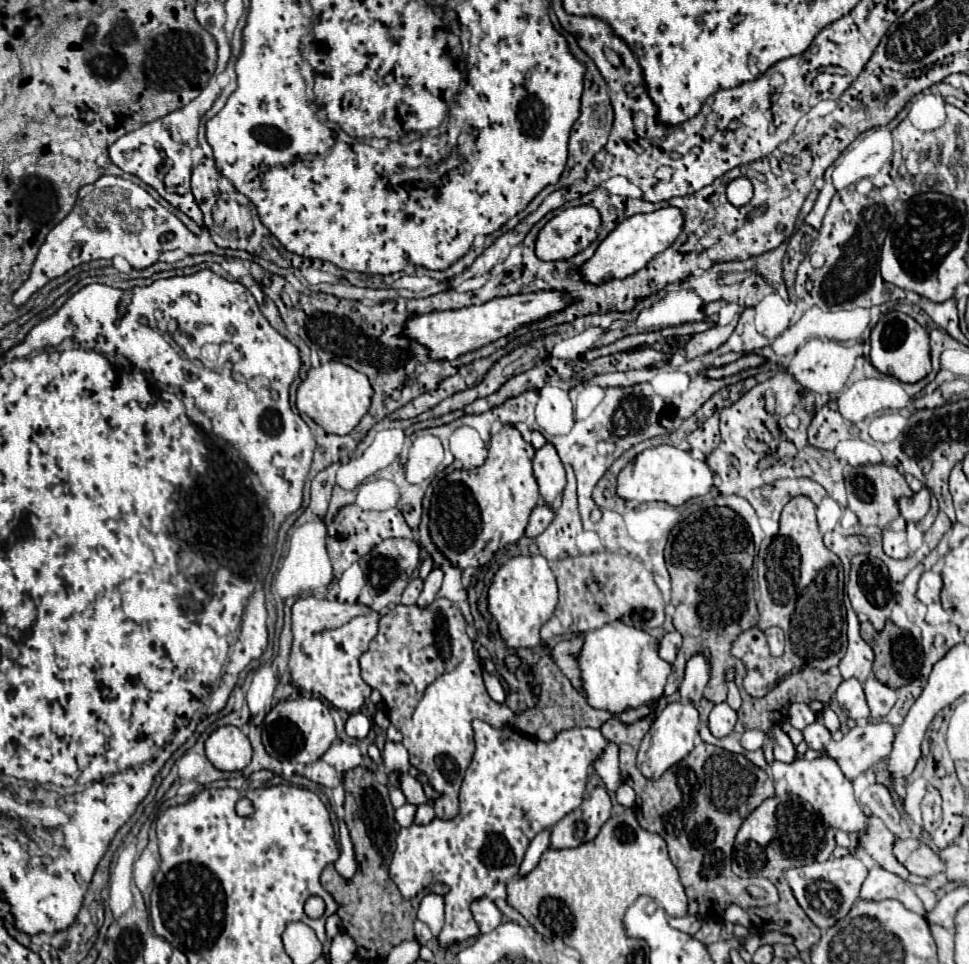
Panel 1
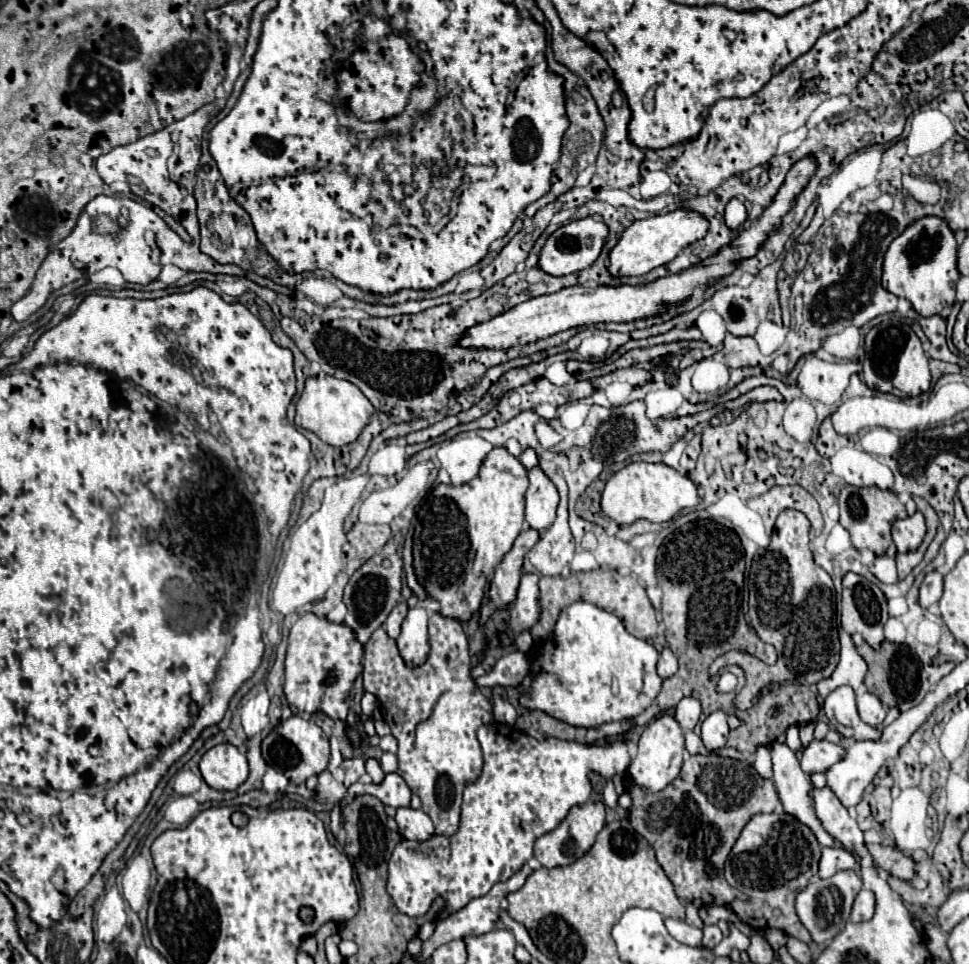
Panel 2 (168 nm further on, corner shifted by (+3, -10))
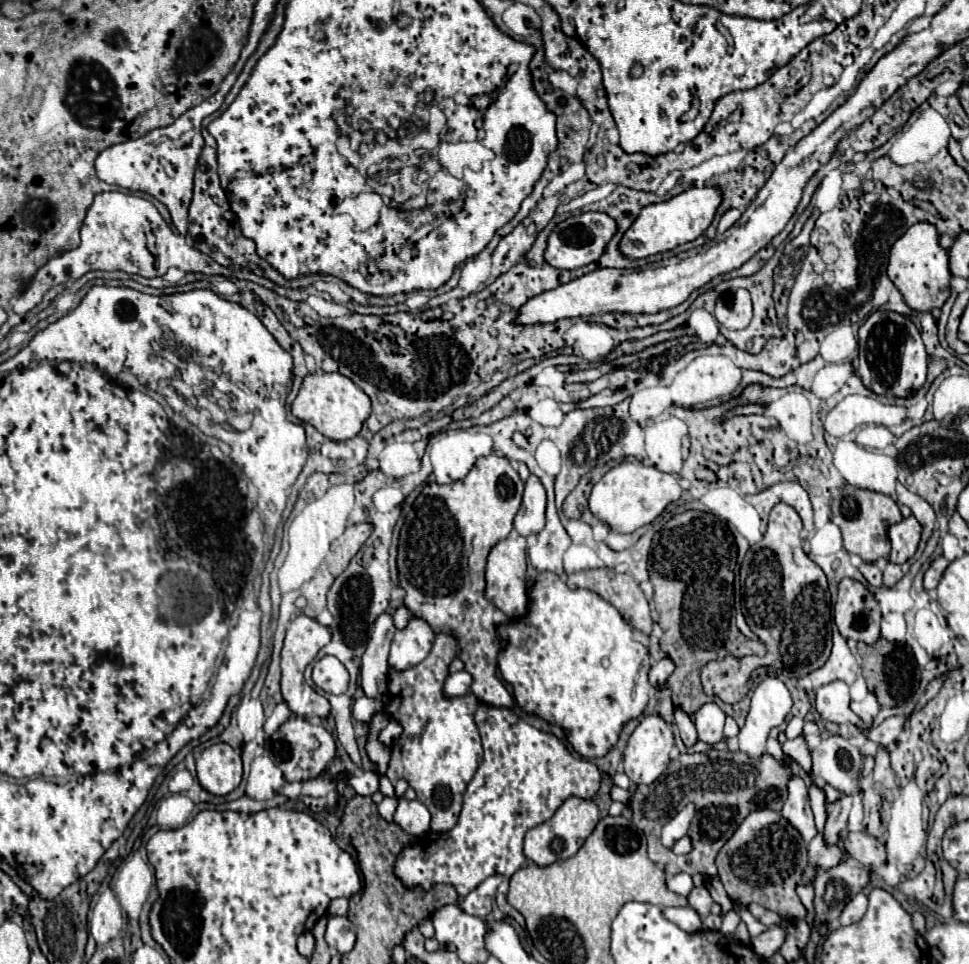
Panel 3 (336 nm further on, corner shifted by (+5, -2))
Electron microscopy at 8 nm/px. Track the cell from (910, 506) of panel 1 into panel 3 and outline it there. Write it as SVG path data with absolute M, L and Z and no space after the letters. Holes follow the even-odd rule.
M908 517L902 519L900 523L892 525L888 531L890 543L892 543L892 551L890 551L890 563L906 563L918 547L920 541L920 523L916 521L916 517Z

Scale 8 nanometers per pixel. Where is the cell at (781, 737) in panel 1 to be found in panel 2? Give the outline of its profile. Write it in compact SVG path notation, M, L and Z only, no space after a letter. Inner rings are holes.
M772 743L770 751L772 751L772 765L774 765L772 781L780 795L784 811L798 817L802 823L806 823L816 833L818 843L822 847L834 847L834 839L822 829L820 821L812 811L812 803L808 797L812 783L808 775L800 769L800 761L796 753L784 743Z

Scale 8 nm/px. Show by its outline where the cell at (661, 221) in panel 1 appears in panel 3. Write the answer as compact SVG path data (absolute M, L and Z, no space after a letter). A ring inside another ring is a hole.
M690 187L668 201L652 203L640 211L638 219L624 233L620 241L620 251L626 257L642 259L642 257L650 257L656 253L672 251L674 247L682 243L694 241L710 227L720 203L722 203L722 195L718 187Z

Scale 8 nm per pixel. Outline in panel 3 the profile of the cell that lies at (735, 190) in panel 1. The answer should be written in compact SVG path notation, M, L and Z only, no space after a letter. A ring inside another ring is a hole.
M730 209L730 211L726 211L724 215L722 215L722 219L720 219L720 223L718 223L718 235L720 233L724 233L726 229L730 229L738 219L740 219L740 211L738 209Z

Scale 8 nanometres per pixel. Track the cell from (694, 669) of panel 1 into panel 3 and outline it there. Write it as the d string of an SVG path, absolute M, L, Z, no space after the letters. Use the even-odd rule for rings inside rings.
M674 709L674 717L676 717L676 725L678 725L678 729L680 729L680 737L682 737L684 745L686 745L686 747L692 747L692 745L698 741L694 723L690 721L690 717L688 717L682 709Z

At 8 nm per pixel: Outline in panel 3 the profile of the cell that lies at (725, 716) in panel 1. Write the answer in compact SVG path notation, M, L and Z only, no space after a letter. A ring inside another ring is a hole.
M706 703L694 713L694 725L698 729L698 739L704 743L718 743L722 741L722 727L724 727L724 711L716 703Z

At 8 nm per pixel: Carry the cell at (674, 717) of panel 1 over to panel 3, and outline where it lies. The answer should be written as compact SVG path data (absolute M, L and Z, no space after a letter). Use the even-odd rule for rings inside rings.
M646 715L628 739L624 749L624 773L634 783L654 783L670 763L674 735L666 721Z

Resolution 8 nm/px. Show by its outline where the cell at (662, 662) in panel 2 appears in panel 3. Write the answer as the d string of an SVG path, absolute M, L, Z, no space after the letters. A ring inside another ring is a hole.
M664 657L664 659L658 661L658 663L654 663L654 665L650 667L650 673L648 673L650 685L652 685L652 687L662 687L662 685L666 683L666 679L670 677L672 671L674 671L674 663L672 663L668 657Z

